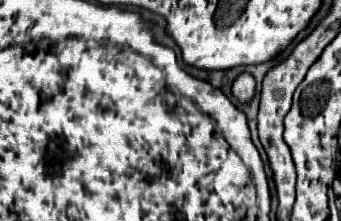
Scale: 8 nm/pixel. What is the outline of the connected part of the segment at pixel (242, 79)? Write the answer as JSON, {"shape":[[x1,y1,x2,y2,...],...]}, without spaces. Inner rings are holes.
{"shape":[[239,73,233,81,233,95,239,101,249,101,255,95,255,79,251,73]]}

